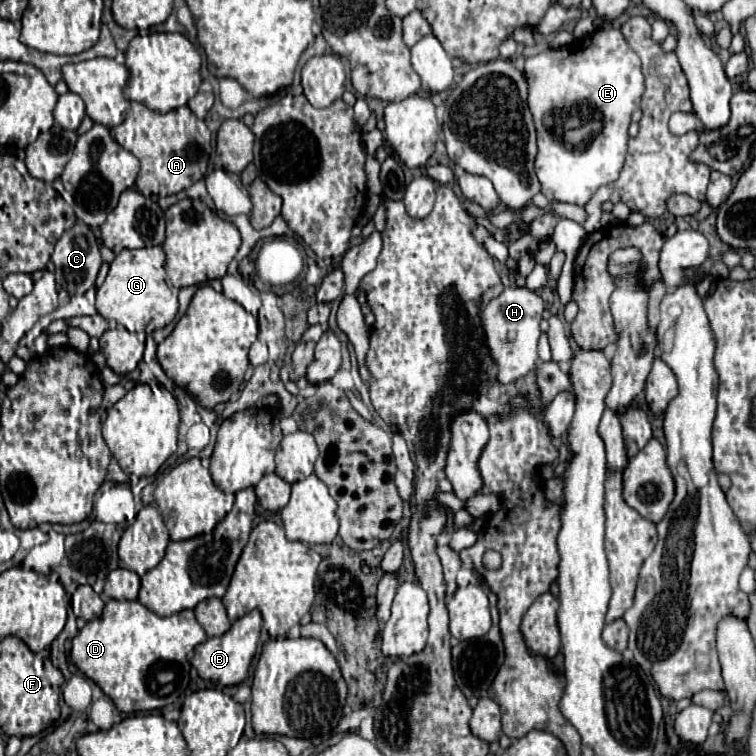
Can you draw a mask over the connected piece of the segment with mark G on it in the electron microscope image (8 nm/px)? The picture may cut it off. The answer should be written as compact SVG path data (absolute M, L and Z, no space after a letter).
M151 246L151 248L139 248L139 250L121 250L115 260L111 262L109 274L105 282L97 288L97 312L119 326L125 326L129 332L153 332L157 328L165 328L173 318L177 316L177 300L181 288L175 288L171 284L165 270L165 250L161 246Z

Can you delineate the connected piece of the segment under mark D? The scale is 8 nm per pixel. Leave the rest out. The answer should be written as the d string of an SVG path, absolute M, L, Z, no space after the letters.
M109 600L103 608L103 614L95 620L89 620L73 638L71 660L87 678L91 678L115 702L119 712L125 714L149 712L173 704L179 698L179 694L187 688L191 670L187 654L205 640L207 634L197 622L193 610L181 610L173 616L161 618L151 610L147 610L143 604L139 604L137 600Z

